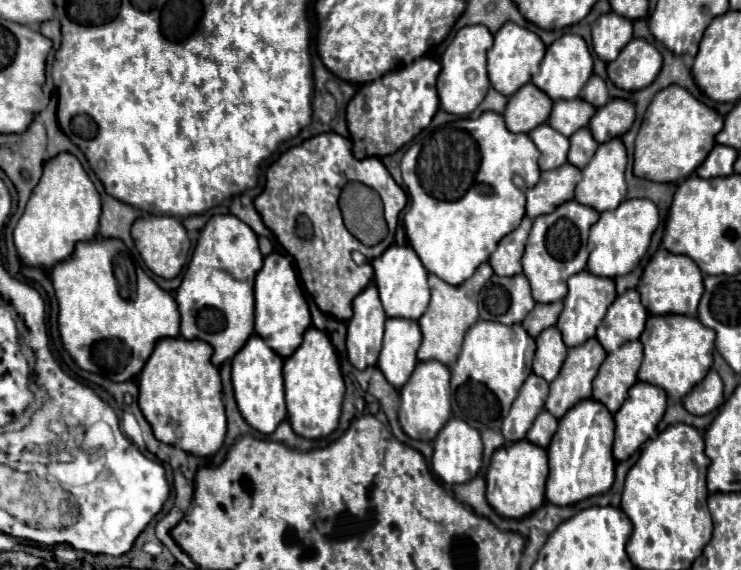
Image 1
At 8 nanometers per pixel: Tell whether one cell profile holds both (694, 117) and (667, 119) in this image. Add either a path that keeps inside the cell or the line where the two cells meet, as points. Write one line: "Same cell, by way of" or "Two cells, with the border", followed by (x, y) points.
Same cell, by way of (694, 118)

